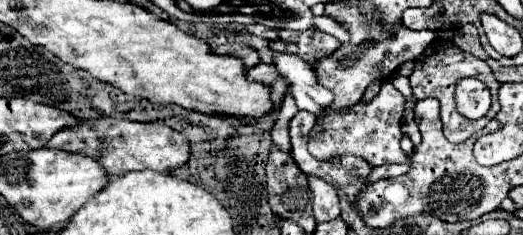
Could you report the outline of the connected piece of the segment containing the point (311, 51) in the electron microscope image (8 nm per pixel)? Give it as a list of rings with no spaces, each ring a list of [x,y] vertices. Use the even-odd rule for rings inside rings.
[[[276,29],[276,33],[280,35],[282,41],[292,41],[292,43],[300,43],[302,41],[302,49],[298,49],[298,55],[308,61],[310,65],[314,65],[316,59],[330,55],[332,51],[336,51],[340,47],[340,41],[324,31],[318,29],[308,29],[306,33],[298,33],[298,31],[290,31],[290,29]]]

